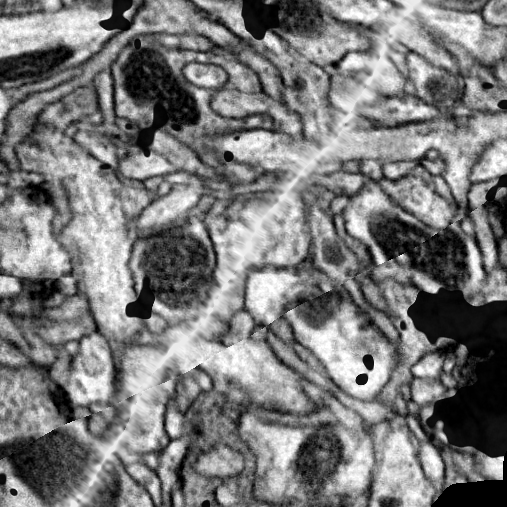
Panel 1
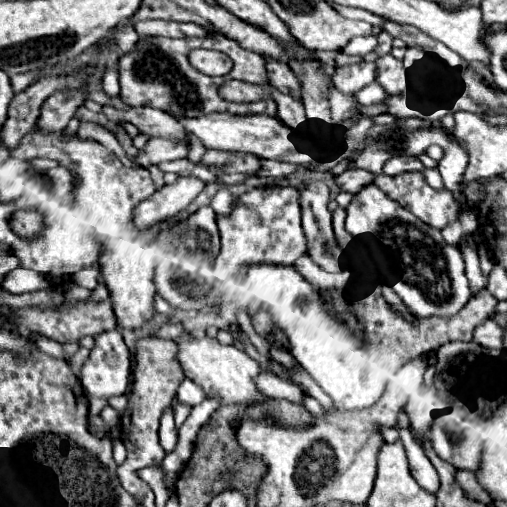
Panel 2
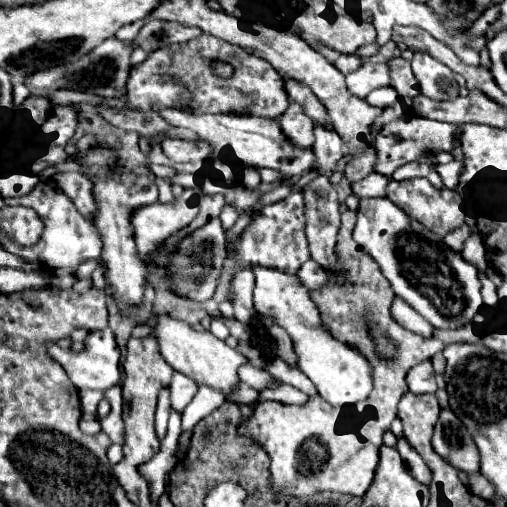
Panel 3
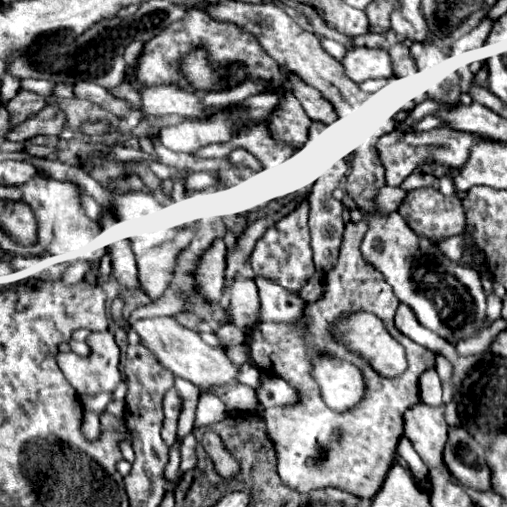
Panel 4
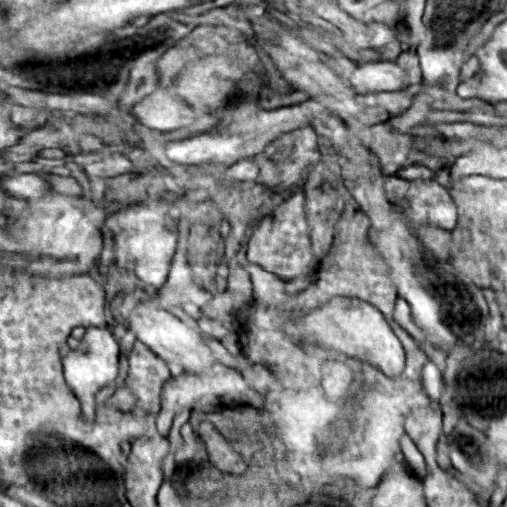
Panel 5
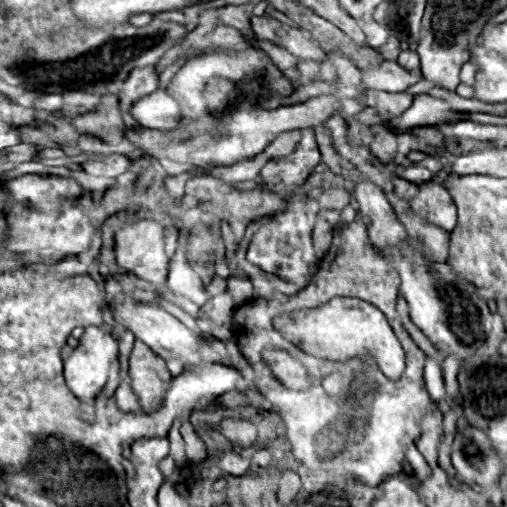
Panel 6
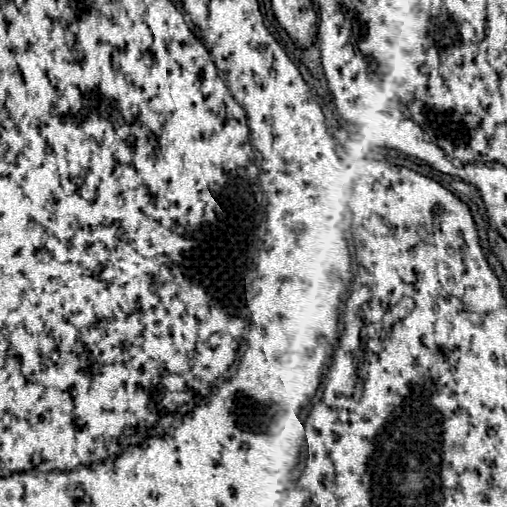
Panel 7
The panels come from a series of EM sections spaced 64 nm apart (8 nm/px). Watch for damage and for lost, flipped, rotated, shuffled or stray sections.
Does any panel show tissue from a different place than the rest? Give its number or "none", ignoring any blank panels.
7

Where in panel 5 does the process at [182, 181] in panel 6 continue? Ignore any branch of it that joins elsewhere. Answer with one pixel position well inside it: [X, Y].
[198, 169]

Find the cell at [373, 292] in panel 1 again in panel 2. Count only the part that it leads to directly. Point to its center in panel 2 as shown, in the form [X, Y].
[316, 220]

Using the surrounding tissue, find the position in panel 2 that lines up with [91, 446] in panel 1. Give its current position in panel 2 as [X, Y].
[91, 449]

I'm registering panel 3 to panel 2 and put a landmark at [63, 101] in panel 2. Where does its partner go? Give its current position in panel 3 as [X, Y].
[70, 105]

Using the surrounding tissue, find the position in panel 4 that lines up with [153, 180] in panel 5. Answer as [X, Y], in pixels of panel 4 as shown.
[148, 169]

